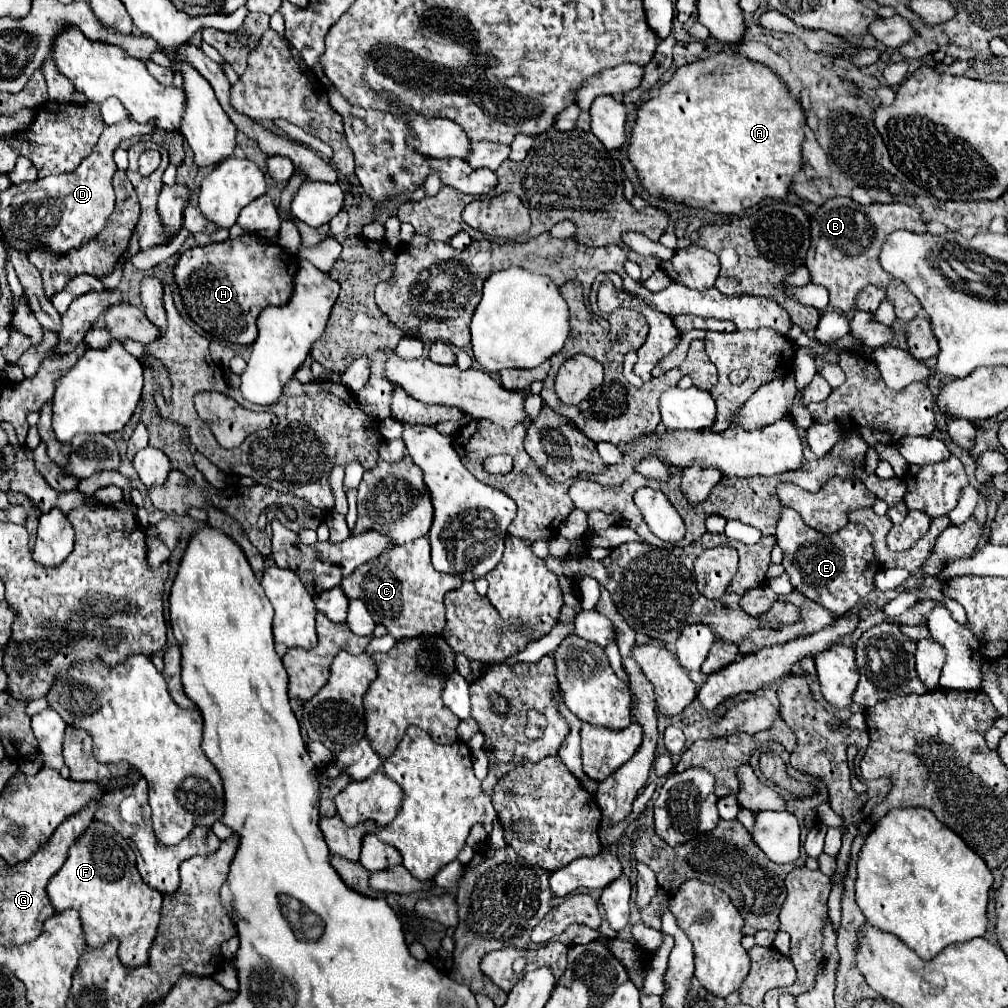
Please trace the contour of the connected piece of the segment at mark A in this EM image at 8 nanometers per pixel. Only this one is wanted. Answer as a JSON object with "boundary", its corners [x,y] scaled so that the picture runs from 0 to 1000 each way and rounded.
{"boundary":[[[713,51],[713,53],[707,53],[705,57],[701,57],[701,61],[693,59],[693,61],[688,61],[684,64],[674,66],[672,72],[666,76],[666,80],[660,82],[654,88],[654,94],[648,96],[648,98],[644,98],[642,102],[638,102],[634,106],[632,122],[628,126],[626,144],[624,144],[624,158],[630,164],[638,186],[648,195],[656,193],[660,197],[666,197],[666,199],[672,199],[672,201],[680,201],[680,203],[686,203],[686,205],[697,205],[697,207],[707,209],[707,211],[731,213],[731,211],[735,211],[735,209],[739,209],[739,207],[743,207],[747,203],[751,203],[753,199],[757,199],[761,195],[765,195],[765,197],[779,197],[783,193],[783,186],[787,182],[787,176],[797,168],[797,154],[795,154],[795,146],[797,146],[797,140],[799,140],[799,128],[797,128],[797,124],[799,124],[799,110],[795,106],[793,96],[759,63],[745,61],[743,57],[733,55],[733,53]]]}

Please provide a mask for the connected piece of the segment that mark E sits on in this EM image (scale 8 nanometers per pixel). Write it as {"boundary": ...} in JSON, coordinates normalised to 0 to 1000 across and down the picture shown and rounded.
{"boundary":[[[777,501],[769,533],[777,545],[777,563],[785,572],[787,582],[830,610],[840,608],[868,582],[866,570],[870,568],[872,561],[866,551],[864,529],[858,523],[842,519],[842,525],[834,525],[826,533],[816,531],[801,523],[791,507]]]}

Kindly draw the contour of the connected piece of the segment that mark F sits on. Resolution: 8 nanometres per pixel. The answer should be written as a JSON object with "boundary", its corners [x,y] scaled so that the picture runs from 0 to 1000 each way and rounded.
{"boundary":[[[92,814],[88,824],[68,842],[64,858],[49,874],[47,888],[57,906],[66,902],[78,906],[88,939],[102,939],[110,930],[116,930],[120,936],[118,951],[124,959],[134,961],[148,953],[162,888],[140,872],[132,842],[110,818]]]}

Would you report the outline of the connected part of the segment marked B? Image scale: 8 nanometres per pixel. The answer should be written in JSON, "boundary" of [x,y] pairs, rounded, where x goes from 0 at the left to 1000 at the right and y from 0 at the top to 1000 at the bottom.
{"boundary":[[[830,195],[811,207],[811,211],[805,215],[805,245],[801,249],[799,261],[805,269],[805,279],[816,283],[822,289],[822,305],[826,309],[838,313],[848,309],[850,289],[858,287],[860,283],[876,283],[880,285],[880,297],[888,301],[888,311],[894,318],[902,318],[912,313],[916,305],[910,301],[910,295],[898,285],[898,281],[894,281],[894,277],[886,277],[886,273],[878,271],[878,267],[870,263],[870,253],[878,237],[890,227],[920,231],[914,211],[894,201],[850,203],[846,197]]]}

